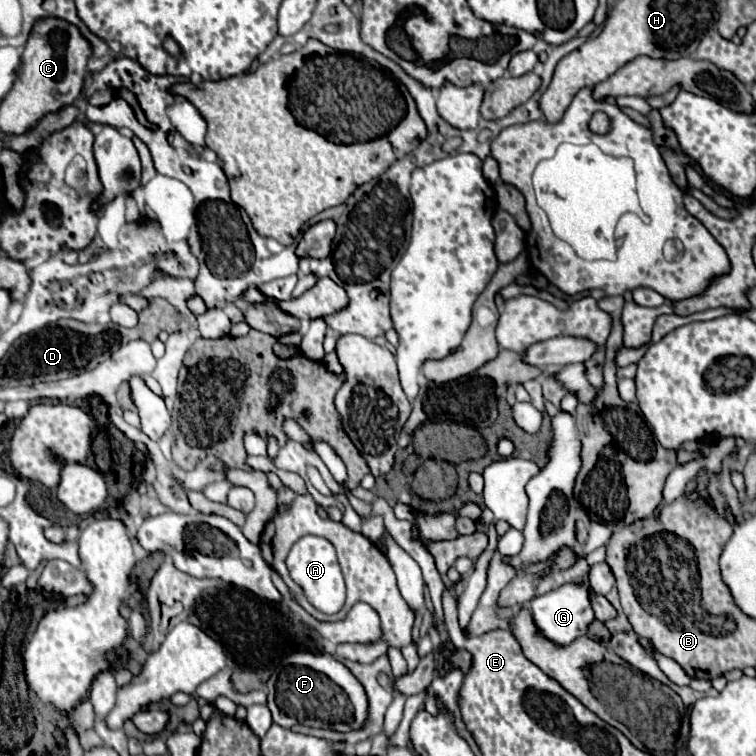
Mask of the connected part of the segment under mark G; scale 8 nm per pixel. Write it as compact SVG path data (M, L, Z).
M569 583L569 585L563 585L547 595L541 595L541 597L535 597L529 601L529 611L533 615L533 623L537 625L537 629L541 631L541 635L545 639L549 639L551 643L555 645L569 645L571 641L575 641L579 635L585 635L587 633L587 627L589 623L595 619L593 617L593 609L589 605L589 591L587 591L587 585L575 585L575 583Z

